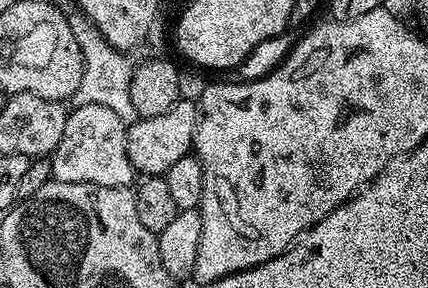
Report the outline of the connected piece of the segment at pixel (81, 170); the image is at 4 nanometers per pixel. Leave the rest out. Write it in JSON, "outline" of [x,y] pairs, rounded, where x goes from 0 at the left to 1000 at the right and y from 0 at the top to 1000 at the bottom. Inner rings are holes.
{"outline":[[[224,361],[173,372],[159,396],[147,483],[117,542],[124,625],[150,639],[306,646],[318,597],[294,531],[294,469],[297,431],[255,372]]]}

